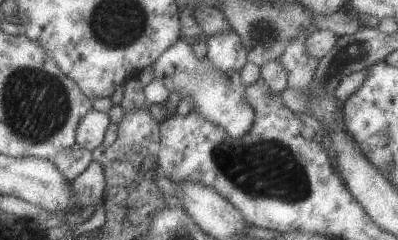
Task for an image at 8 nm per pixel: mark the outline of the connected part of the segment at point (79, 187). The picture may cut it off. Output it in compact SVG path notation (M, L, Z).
M93 161L83 174L80 174L72 184L73 200L81 208L96 204L98 207L106 193L106 186L108 185L105 167L97 161Z

